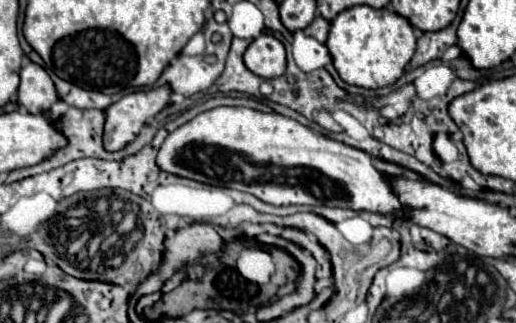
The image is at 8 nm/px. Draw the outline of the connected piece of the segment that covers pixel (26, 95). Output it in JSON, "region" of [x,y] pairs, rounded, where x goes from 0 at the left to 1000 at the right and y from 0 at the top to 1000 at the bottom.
{"region":[[[52,195],[41,214],[41,263],[37,263],[37,325],[64,350],[87,350],[110,313],[110,282],[91,232],[91,220],[72,195]]]}

